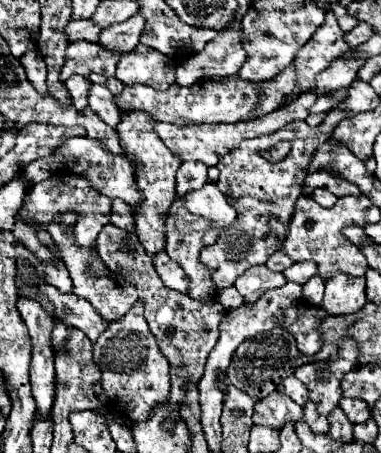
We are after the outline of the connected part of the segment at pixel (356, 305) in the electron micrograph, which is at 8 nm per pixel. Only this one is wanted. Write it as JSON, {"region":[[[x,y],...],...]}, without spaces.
{"region":[[[337,273],[329,281],[325,281],[325,297],[321,307],[329,315],[347,315],[357,313],[357,309],[365,307],[365,277],[351,277],[345,273]]]}

